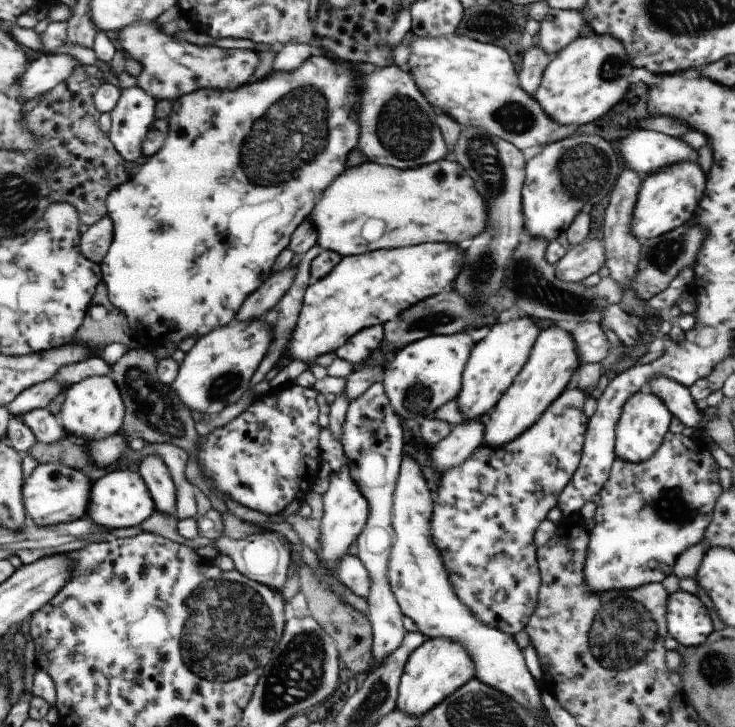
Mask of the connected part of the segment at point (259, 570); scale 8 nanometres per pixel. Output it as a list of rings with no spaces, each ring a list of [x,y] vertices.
[[[272,531],[256,532],[256,534],[250,534],[250,536],[240,540],[222,536],[215,540],[213,547],[218,551],[218,555],[228,556],[234,563],[234,569],[238,572],[256,580],[256,582],[272,586],[274,591],[281,590],[286,578],[288,578],[288,565],[294,547],[281,533]]]

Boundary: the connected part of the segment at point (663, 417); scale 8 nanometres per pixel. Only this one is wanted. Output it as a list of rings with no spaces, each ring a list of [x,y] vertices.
[[[643,390],[632,394],[626,400],[616,424],[615,456],[624,458],[626,462],[634,462],[634,464],[640,464],[652,458],[669,431],[668,426],[672,422],[672,417],[673,414],[668,407],[654,393]]]

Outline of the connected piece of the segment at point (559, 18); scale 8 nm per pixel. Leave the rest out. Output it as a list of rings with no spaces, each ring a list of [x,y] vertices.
[[[550,7],[540,21],[538,48],[552,56],[580,37],[584,26],[588,26],[588,22],[584,20],[581,10]]]

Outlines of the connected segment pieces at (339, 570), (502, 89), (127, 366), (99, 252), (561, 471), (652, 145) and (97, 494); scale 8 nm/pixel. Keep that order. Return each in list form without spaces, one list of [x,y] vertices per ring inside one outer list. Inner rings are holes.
[[[348,553],[344,558],[340,558],[334,575],[340,583],[347,586],[356,596],[368,600],[372,578],[370,578],[370,572],[366,570],[366,566],[358,556]]]
[[[458,33],[440,38],[422,38],[420,35],[415,35],[410,38],[410,58],[404,67],[435,112],[452,116],[460,125],[480,126],[494,136],[512,143],[518,150],[547,145],[552,132],[562,126],[550,120],[536,99],[522,90],[510,55],[502,47],[480,44],[472,38],[458,36]]]
[[[129,349],[125,354],[111,366],[112,380],[119,386],[122,400],[125,404],[125,417],[121,428],[121,433],[126,437],[142,438],[148,443],[170,442],[176,444],[189,454],[188,464],[184,474],[188,482],[196,488],[196,491],[203,492],[210,498],[212,508],[224,514],[228,513],[226,504],[222,498],[212,494],[212,490],[206,486],[204,476],[199,480],[198,475],[201,473],[200,466],[196,464],[196,454],[198,454],[198,432],[194,427],[196,416],[192,414],[180,398],[175,394],[170,385],[160,382],[157,374],[157,359],[154,354],[142,349]]]
[[[107,214],[80,235],[80,250],[88,260],[100,264],[114,240],[114,224]]]
[[[566,388],[536,424],[530,425],[518,438],[502,444],[494,454],[488,448],[470,454],[460,466],[446,470],[433,494],[430,532],[436,548],[442,554],[442,564],[454,586],[458,600],[486,626],[498,628],[514,636],[524,630],[537,605],[541,583],[534,533],[538,524],[557,505],[562,489],[570,482],[582,456],[589,417],[584,413],[587,394],[578,388]]]
[[[636,130],[624,137],[620,142],[620,154],[627,168],[634,169],[646,178],[648,174],[674,166],[676,162],[696,162],[699,164],[700,154],[696,148],[656,131]]]
[[[114,469],[92,483],[87,516],[106,528],[128,528],[142,524],[155,510],[154,500],[139,471]]]

